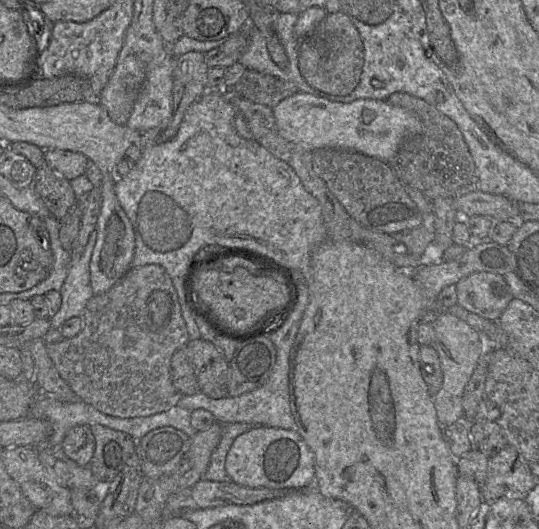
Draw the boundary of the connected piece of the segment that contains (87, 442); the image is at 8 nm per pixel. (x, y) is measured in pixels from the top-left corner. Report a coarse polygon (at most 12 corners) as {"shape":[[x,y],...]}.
{"shape":[[90,426],[71,428],[62,451],[89,467],[95,450]]}

